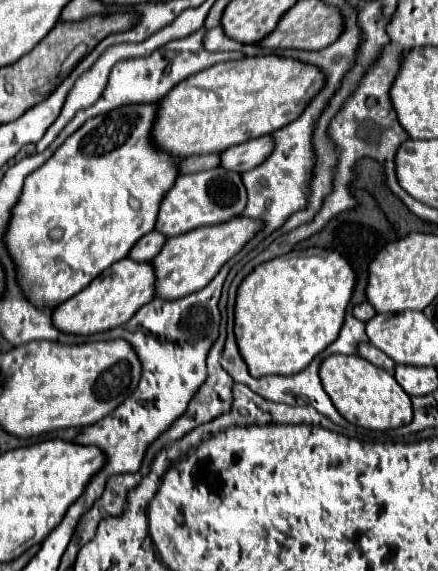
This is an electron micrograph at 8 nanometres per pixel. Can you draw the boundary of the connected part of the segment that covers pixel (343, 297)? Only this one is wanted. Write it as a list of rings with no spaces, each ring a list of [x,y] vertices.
[[[325,248],[293,250],[259,264],[241,282],[235,304],[235,336],[251,376],[293,376],[305,370],[319,352],[337,340],[355,282],[349,262],[339,252]]]

